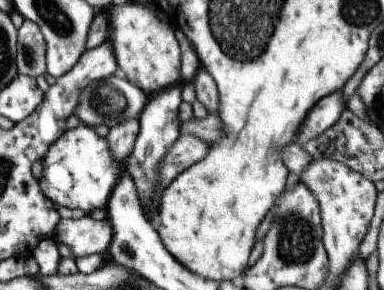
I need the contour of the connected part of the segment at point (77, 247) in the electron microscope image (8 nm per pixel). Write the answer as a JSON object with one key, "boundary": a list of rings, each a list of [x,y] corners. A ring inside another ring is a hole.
{"boundary":[[[90,215],[77,219],[60,218],[53,239],[67,245],[76,258],[106,255],[114,239],[114,228],[108,218],[96,220]]]}

